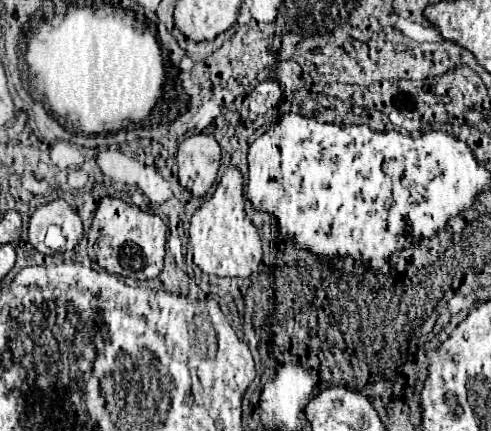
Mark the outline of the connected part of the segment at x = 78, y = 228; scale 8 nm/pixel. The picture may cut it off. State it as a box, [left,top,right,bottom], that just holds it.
[28,199,84,253]

